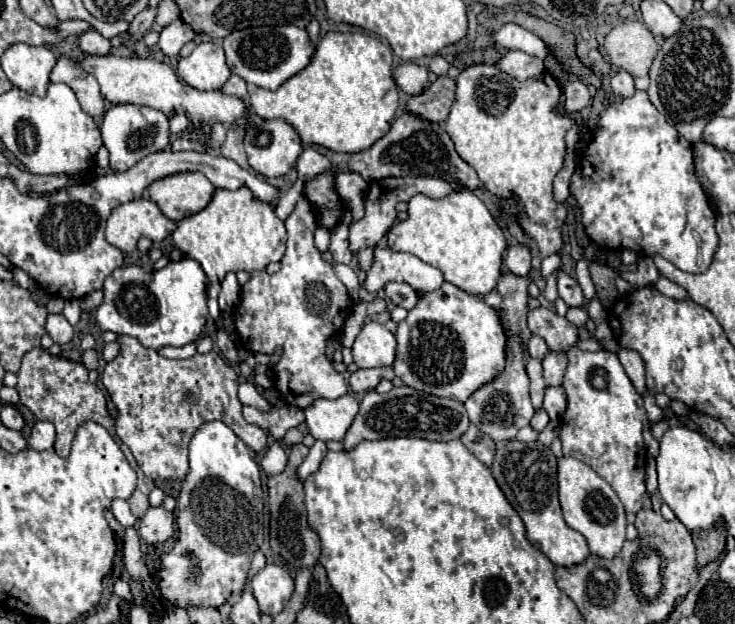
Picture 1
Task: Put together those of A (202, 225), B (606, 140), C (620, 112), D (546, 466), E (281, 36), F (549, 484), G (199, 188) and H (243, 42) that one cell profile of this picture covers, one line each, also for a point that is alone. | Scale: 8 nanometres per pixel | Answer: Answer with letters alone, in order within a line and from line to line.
A
B C
D F
E H
G

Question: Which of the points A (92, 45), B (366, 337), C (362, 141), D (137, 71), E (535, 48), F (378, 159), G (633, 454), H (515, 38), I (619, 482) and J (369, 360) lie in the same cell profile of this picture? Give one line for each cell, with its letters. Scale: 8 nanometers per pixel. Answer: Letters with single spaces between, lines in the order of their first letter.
A
B J
C
D
E H
F
G I

